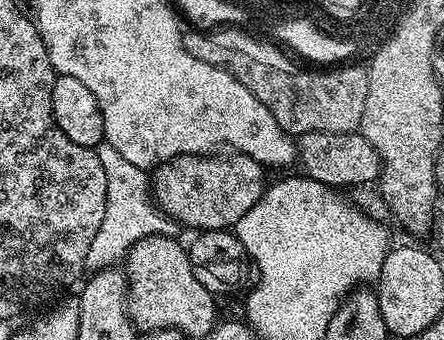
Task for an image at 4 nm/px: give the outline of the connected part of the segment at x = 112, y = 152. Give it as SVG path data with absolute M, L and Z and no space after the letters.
M104 140L97 146L98 159L104 164L104 176L108 180L108 196L104 208L104 220L100 220L100 229L88 247L86 270L97 272L115 265L117 260L125 259L127 250L140 240L149 238L150 213L155 213L156 203L152 197L152 182L147 171L136 168L136 164L128 164L116 148L112 148Z

